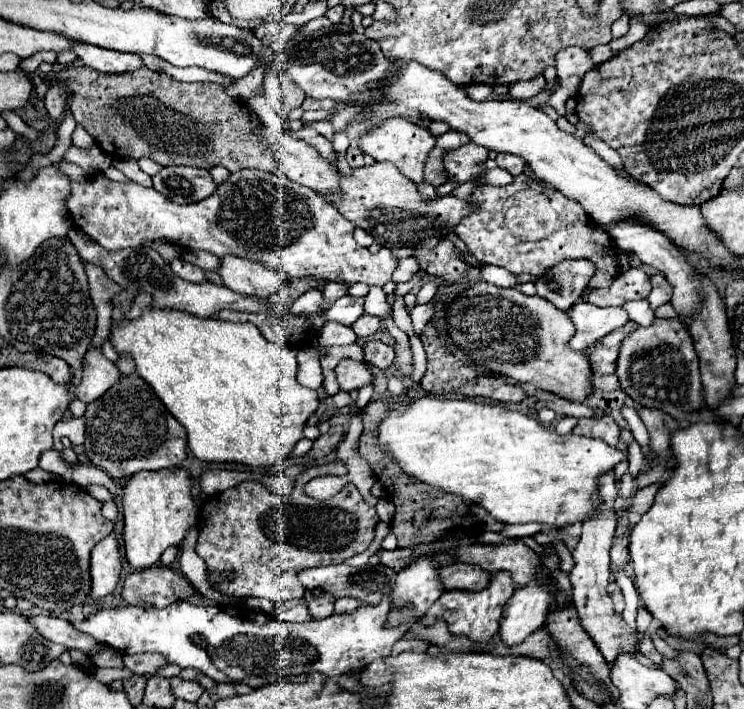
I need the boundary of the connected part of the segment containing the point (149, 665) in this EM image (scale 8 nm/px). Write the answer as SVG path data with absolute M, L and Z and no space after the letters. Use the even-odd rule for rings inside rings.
M135 654L135 656L123 656L123 666L129 668L133 674L155 674L159 666L167 664L167 660L161 654Z

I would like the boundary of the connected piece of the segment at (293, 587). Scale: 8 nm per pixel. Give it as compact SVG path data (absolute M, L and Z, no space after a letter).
M331 462L305 468L305 472L297 476L289 496L279 496L261 482L247 480L203 502L195 552L205 560L207 570L225 576L215 584L217 592L233 598L267 598L275 604L301 598L305 589L298 575L305 568L315 567L303 565L303 552L329 552L335 564L369 548L379 516L375 508L363 500L357 486L349 482L337 496L323 502L303 492L305 482L327 474L345 476L347 466Z

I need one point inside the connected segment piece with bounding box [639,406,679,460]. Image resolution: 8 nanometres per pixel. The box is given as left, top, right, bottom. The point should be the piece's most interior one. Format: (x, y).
(660, 426)

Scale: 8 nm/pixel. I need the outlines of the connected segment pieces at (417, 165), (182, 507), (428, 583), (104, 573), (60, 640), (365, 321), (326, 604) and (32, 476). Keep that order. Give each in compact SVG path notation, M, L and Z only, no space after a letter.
M387 118L381 124L367 130L359 138L359 148L363 150L363 154L369 154L379 162L387 160L387 162L395 164L409 180L413 180L417 184L423 182L423 164L433 146L435 146L435 136L425 126L413 124L405 118Z
M185 470L137 472L123 486L123 542L127 562L135 570L151 568L169 546L179 546L195 522L197 506L191 498L191 480Z
M415 560L409 568L397 574L393 604L415 606L415 618L421 618L427 608L443 594L443 586L437 578L437 568L431 560Z
M115 534L101 540L91 552L91 592L89 598L97 600L111 594L119 582L121 554Z
M33 616L31 624L51 642L55 644L63 644L69 650L81 650L83 654L87 654L89 658L93 654L97 654L99 650L105 650L107 646L103 646L101 642L95 642L95 638L85 636L83 632L75 630L71 626L71 622L61 620L61 618L53 618L53 616Z
M363 314L361 318L355 320L353 324L353 330L359 338L367 338L367 336L373 336L381 330L381 320L377 316L369 316L369 314Z
M319 594L319 596L313 596L309 600L309 614L313 618L327 618L333 614L333 602L335 598L331 594Z
M39 467L27 472L27 474L25 474L25 477L27 478L27 480L33 482L34 484L50 482L51 480L53 480L52 474L41 470L41 468Z

